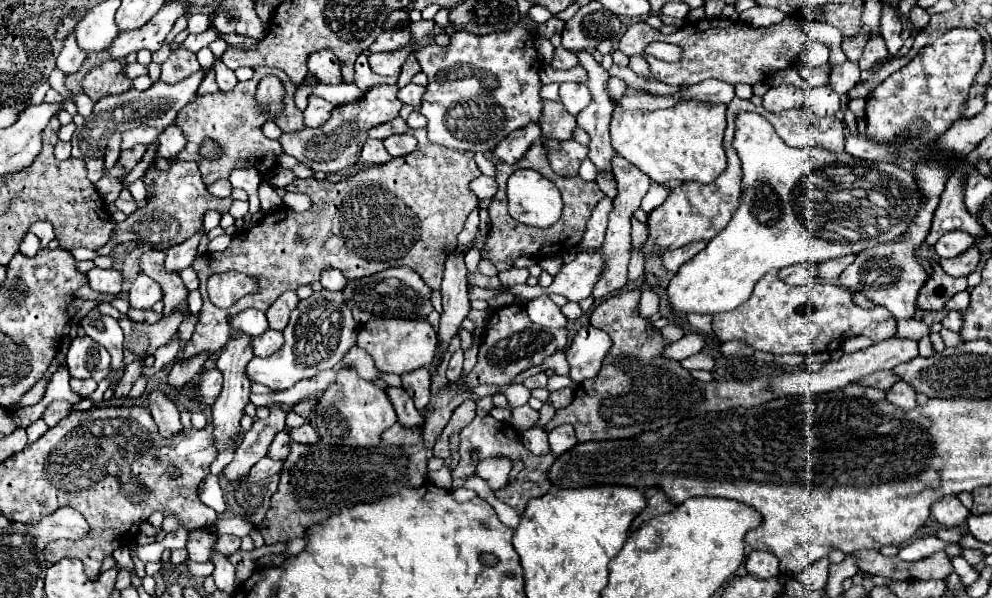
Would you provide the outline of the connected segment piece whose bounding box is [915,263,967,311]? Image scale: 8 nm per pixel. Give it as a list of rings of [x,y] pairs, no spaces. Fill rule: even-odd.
[[[933,263],[933,273],[927,277],[927,283],[919,291],[915,305],[921,311],[941,311],[955,293],[965,289],[967,289],[967,277],[951,277],[943,273],[939,263]]]

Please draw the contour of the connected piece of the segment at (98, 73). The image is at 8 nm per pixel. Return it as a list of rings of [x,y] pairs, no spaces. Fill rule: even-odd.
[[[105,61],[93,67],[81,81],[83,93],[91,97],[91,101],[99,101],[105,95],[125,93],[131,87],[131,79],[125,77],[125,61]]]

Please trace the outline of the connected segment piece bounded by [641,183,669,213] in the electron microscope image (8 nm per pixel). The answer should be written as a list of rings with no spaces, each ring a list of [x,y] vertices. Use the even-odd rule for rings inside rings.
[[[655,183],[649,187],[649,191],[647,191],[647,195],[643,197],[643,203],[641,203],[641,209],[645,211],[645,213],[649,213],[649,211],[653,211],[655,207],[659,207],[665,199],[667,199],[667,193],[669,193],[669,189],[661,189],[661,187],[657,187]]]

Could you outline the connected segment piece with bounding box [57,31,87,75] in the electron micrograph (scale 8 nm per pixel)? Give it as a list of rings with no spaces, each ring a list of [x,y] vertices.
[[[71,31],[65,39],[65,45],[63,45],[59,57],[57,57],[57,67],[65,75],[71,75],[81,69],[81,63],[85,61],[85,57],[87,57],[87,53],[83,53],[83,49],[79,49],[77,39],[75,39],[75,31]]]

